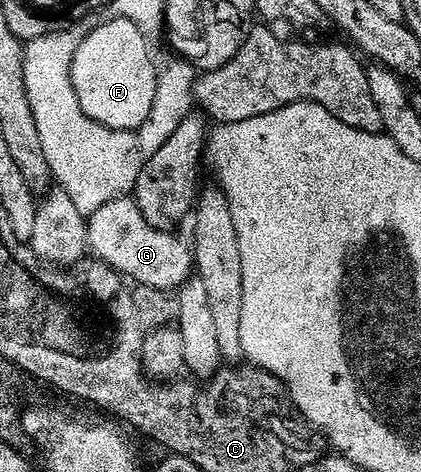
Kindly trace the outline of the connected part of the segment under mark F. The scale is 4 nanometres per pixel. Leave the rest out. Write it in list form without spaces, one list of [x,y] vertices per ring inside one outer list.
[[[111,17],[97,23],[81,40],[71,62],[70,76],[78,105],[106,128],[138,128],[152,108],[156,92],[156,64],[148,52],[143,29],[130,19]]]

